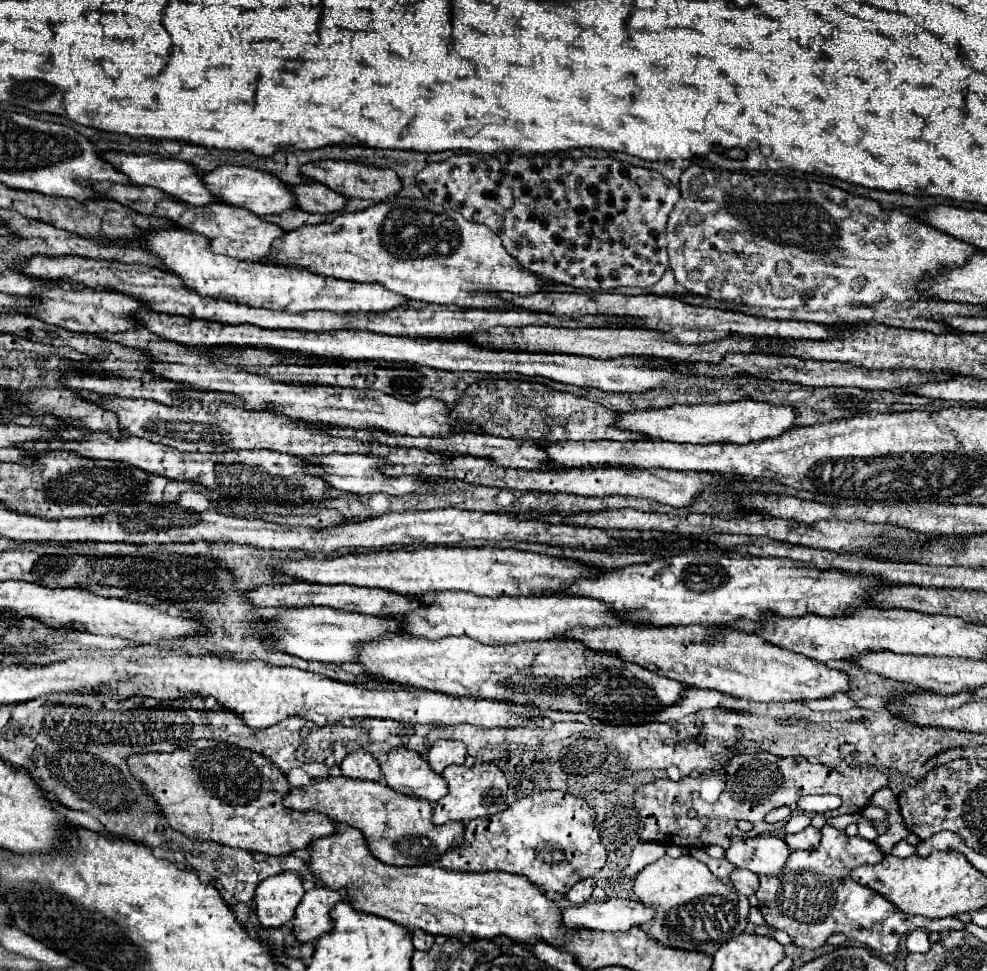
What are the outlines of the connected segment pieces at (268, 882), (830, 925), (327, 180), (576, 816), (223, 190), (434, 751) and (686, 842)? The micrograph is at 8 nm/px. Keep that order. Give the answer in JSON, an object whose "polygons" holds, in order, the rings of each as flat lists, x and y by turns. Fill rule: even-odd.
{"polygons":[[[283,872,265,878,255,888,253,896,259,926,281,928,283,924,287,924,293,918,303,894,305,890,301,886,301,878,295,872]],[[833,826,821,828,823,838,817,850,793,850,783,874,759,876,761,886,755,892,763,920,787,932,799,948,821,948,831,934,843,932,849,940,865,944,877,954,891,954,897,950,901,936,925,928,929,932,941,930,965,930,959,918,927,920,923,916,907,916,887,902,877,892,857,884,849,872,861,864,877,864,883,860,883,852,875,842,861,836,847,836,845,830]],[[339,160,311,162,311,164,301,166,301,174,329,186,331,190,335,190,347,198,365,198,365,200,381,202,381,200,387,200,391,196,397,196,401,190,401,180,397,178,397,174,393,170,363,166,363,164,355,164,355,162,339,162]],[[557,790,525,796,499,814,469,820,463,834,463,844,441,856,443,868,519,874,543,892,567,894,575,882,599,872,607,860,607,848,595,826,595,810,585,800]],[[219,166,211,172,203,172,201,174,201,182,205,184,205,188,211,192,211,196,217,202,229,204,229,206,241,206,257,216,267,216,267,214,277,214,277,212,285,212,289,208,293,208,293,194,289,194,289,186,283,184,279,178,255,170,255,168,247,168,247,166]],[[437,740,433,744,433,748,429,750,427,762,431,766,431,770,435,770,437,774,441,774,449,764,463,764,467,756,467,748,463,742,455,742,455,740]],[[769,752,739,754,729,760,721,772,713,772,699,778,681,778,673,782,669,778,643,784,635,790,635,808,643,818,643,842,661,842,675,844,685,848,707,848,707,846,729,846,731,836,753,838,757,834,773,832,781,828,777,824,765,824,763,818,767,812,779,806,789,806,791,816,801,814,797,802,807,794,837,794,843,800,843,814,859,812,869,804,871,796,887,786,887,776,879,768,849,768,847,774,829,770,821,764,811,764,805,758,779,758],[739,820,753,822,751,832,741,832,737,828]]]}

